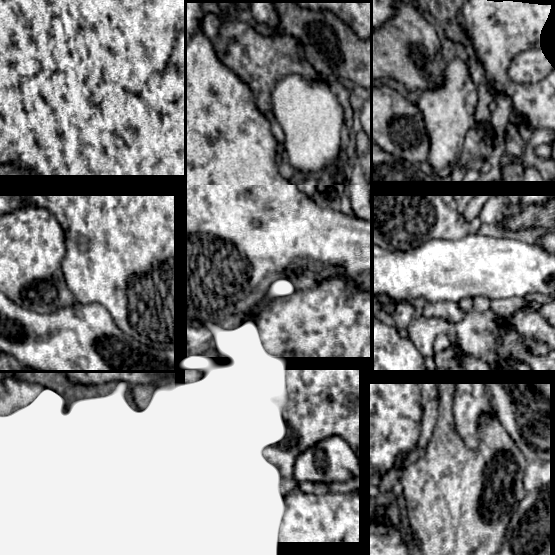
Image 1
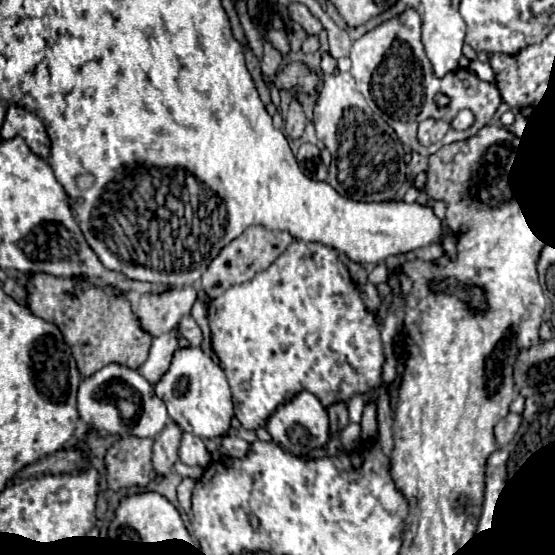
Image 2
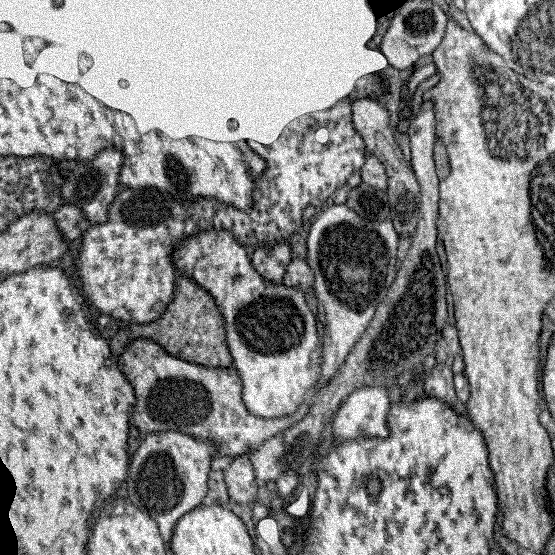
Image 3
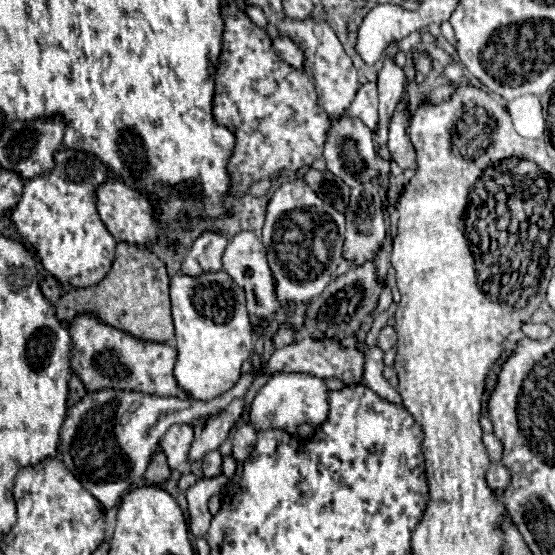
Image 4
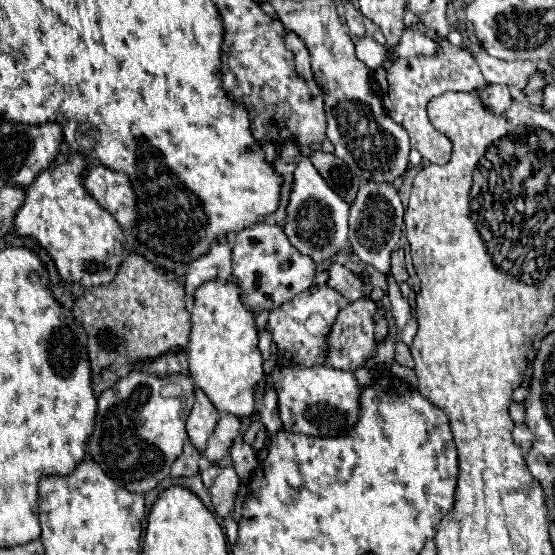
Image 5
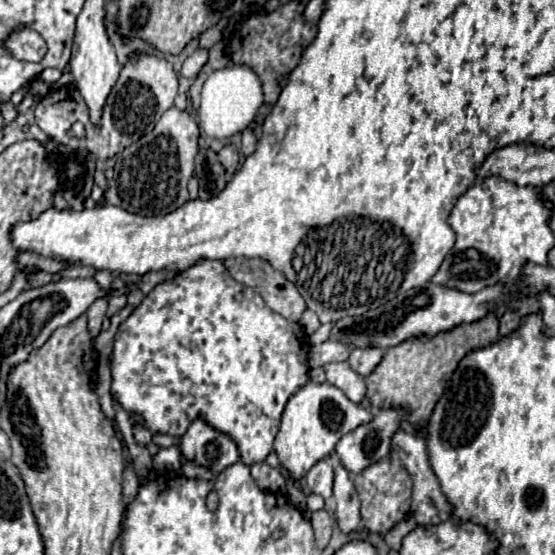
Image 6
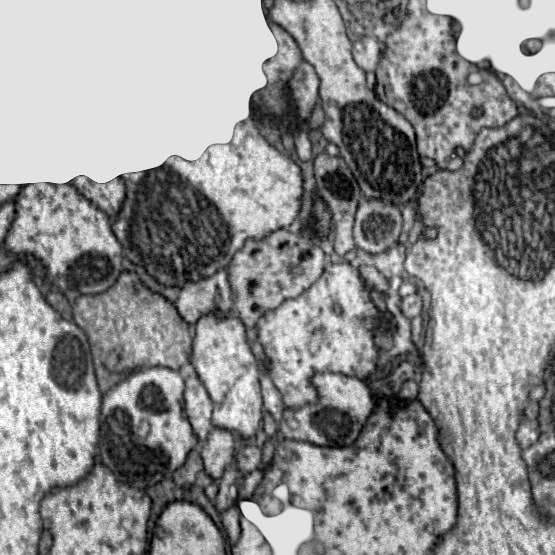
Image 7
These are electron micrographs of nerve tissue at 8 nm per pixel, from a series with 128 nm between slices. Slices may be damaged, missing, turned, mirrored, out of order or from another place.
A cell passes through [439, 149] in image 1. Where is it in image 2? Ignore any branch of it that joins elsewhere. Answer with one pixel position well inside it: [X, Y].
[443, 30]

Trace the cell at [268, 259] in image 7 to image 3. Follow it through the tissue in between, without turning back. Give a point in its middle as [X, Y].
[298, 274]

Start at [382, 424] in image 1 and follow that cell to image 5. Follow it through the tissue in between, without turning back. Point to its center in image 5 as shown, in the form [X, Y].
[288, 324]

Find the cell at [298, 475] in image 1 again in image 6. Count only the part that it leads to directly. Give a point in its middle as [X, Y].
[209, 450]

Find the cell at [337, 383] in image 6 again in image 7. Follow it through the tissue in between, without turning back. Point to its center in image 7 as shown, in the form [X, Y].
[198, 406]

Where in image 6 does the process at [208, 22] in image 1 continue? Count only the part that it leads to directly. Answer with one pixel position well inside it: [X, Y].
[314, 8]

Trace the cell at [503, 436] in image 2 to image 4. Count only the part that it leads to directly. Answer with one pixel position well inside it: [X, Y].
[499, 476]

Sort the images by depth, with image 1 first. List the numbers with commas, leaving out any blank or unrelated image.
1, 6, 2, 7, 5, 4, 3

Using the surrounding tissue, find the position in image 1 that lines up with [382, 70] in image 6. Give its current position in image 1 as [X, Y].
[150, 79]

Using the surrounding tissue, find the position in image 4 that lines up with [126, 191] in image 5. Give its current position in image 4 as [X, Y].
[117, 199]

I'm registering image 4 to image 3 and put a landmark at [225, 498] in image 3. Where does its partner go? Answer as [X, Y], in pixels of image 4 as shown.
[158, 471]

